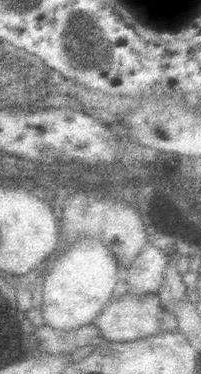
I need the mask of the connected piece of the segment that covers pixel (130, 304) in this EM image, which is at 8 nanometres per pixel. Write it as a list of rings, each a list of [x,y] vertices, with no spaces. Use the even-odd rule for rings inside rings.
[[[123,296],[119,300],[111,300],[105,310],[95,318],[97,330],[107,340],[131,342],[139,338],[153,336],[161,332],[161,306],[159,296],[149,296],[147,300],[139,300],[135,296]]]

